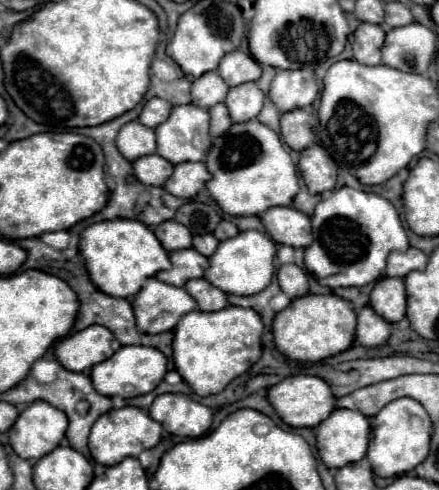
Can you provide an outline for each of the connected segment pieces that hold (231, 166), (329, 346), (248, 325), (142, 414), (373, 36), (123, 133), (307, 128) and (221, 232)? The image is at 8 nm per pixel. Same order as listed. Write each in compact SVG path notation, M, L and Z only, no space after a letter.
M257 119L237 123L225 137L217 137L205 161L211 179L207 189L229 215L261 215L275 205L291 205L299 191L299 179L291 155L279 137Z
M305 295L293 299L287 309L277 313L273 321L273 337L277 349L293 361L321 361L347 351L355 339L357 315L349 301L337 295Z
M225 307L213 313L191 311L175 327L173 359L179 375L197 395L221 393L235 377L243 375L261 357L263 323L257 311L243 307Z
M123 407L123 409L111 409L109 413L101 415L95 425L91 427L89 435L89 449L91 457L101 465L117 465L125 457L139 457L141 451L153 449L161 441L161 425L149 417L147 411L139 407Z
M361 23L355 29L353 39L353 55L363 65L379 65L381 63L381 45L385 41L385 33L379 25Z
M131 121L121 127L117 135L117 149L129 161L151 155L155 153L155 131L141 125L139 121Z
M295 109L281 115L281 135L283 141L295 149L307 149L315 139L315 117L307 109Z
M221 221L219 225L217 225L217 229L215 229L215 237L219 239L219 241L223 241L223 239L229 239L229 237L235 237L239 233L239 229L235 227L235 223L231 223L231 221Z

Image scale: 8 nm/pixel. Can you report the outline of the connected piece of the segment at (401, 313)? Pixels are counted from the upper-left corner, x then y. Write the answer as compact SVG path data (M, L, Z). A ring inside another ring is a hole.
M383 277L371 291L371 307L389 323L399 323L405 317L405 283L397 277Z

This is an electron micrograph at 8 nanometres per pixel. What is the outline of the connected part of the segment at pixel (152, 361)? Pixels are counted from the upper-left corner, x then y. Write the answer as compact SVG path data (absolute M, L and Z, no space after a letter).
M121 347L113 353L113 357L105 359L103 363L97 363L91 369L91 381L97 393L113 397L119 395L123 399L133 399L137 395L151 393L165 377L167 373L167 359L159 349L153 347Z

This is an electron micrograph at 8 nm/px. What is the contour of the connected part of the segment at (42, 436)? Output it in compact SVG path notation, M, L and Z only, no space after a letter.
M47 401L31 403L9 431L9 443L21 459L41 459L65 437L67 417Z

